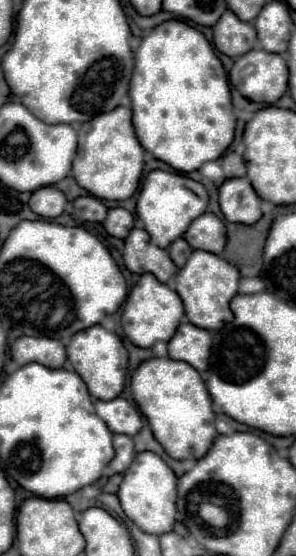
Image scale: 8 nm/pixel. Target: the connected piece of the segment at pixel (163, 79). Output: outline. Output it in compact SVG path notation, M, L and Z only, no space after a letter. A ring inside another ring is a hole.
M183 20L163 22L143 38L139 50L135 52L135 70L129 82L129 96L133 108L133 128L139 144L177 172L199 170L201 164L221 158L233 142L235 114L231 112L231 94L223 66L213 54L207 38Z

